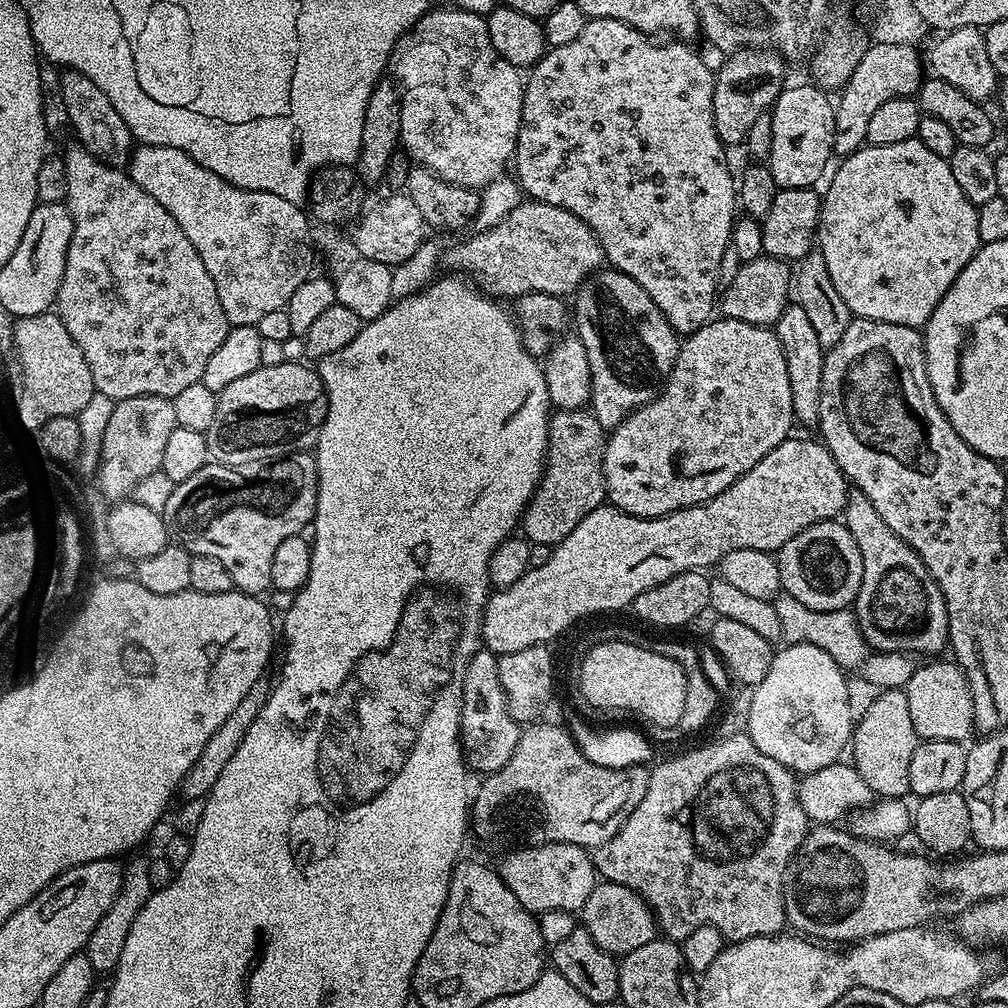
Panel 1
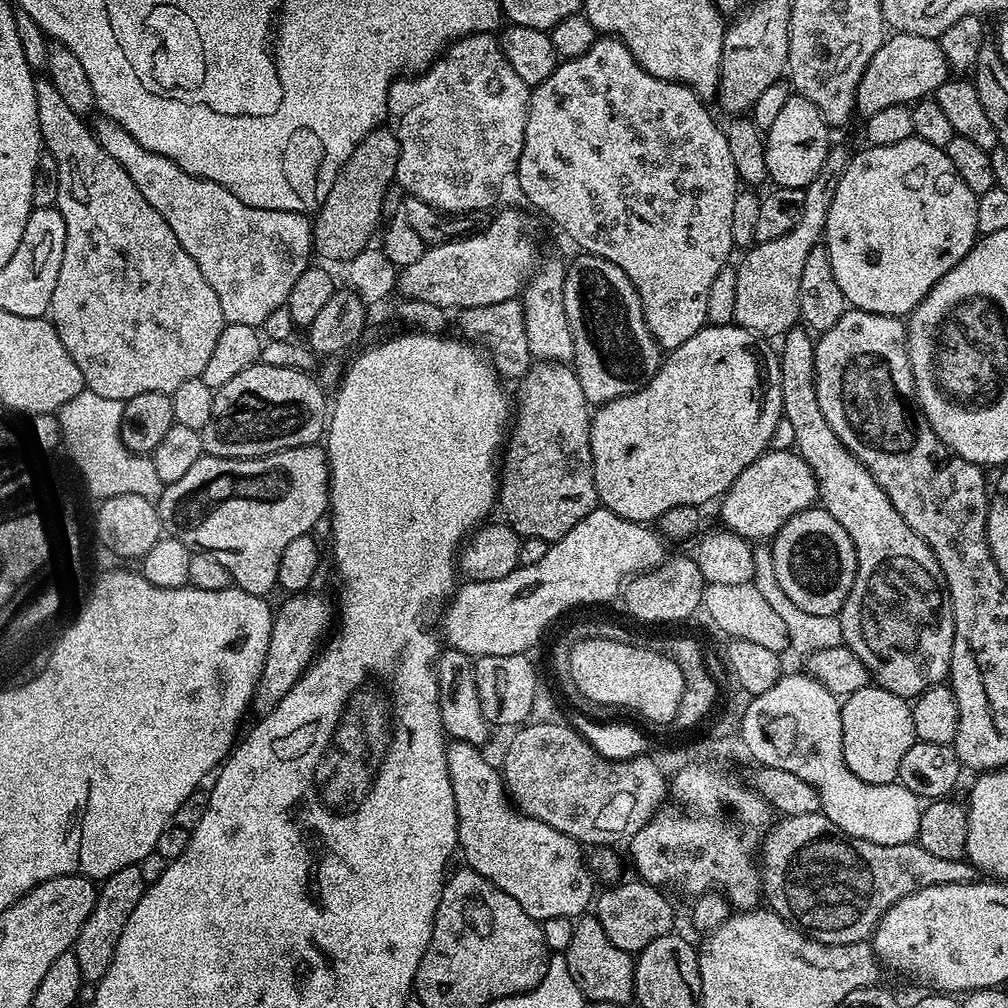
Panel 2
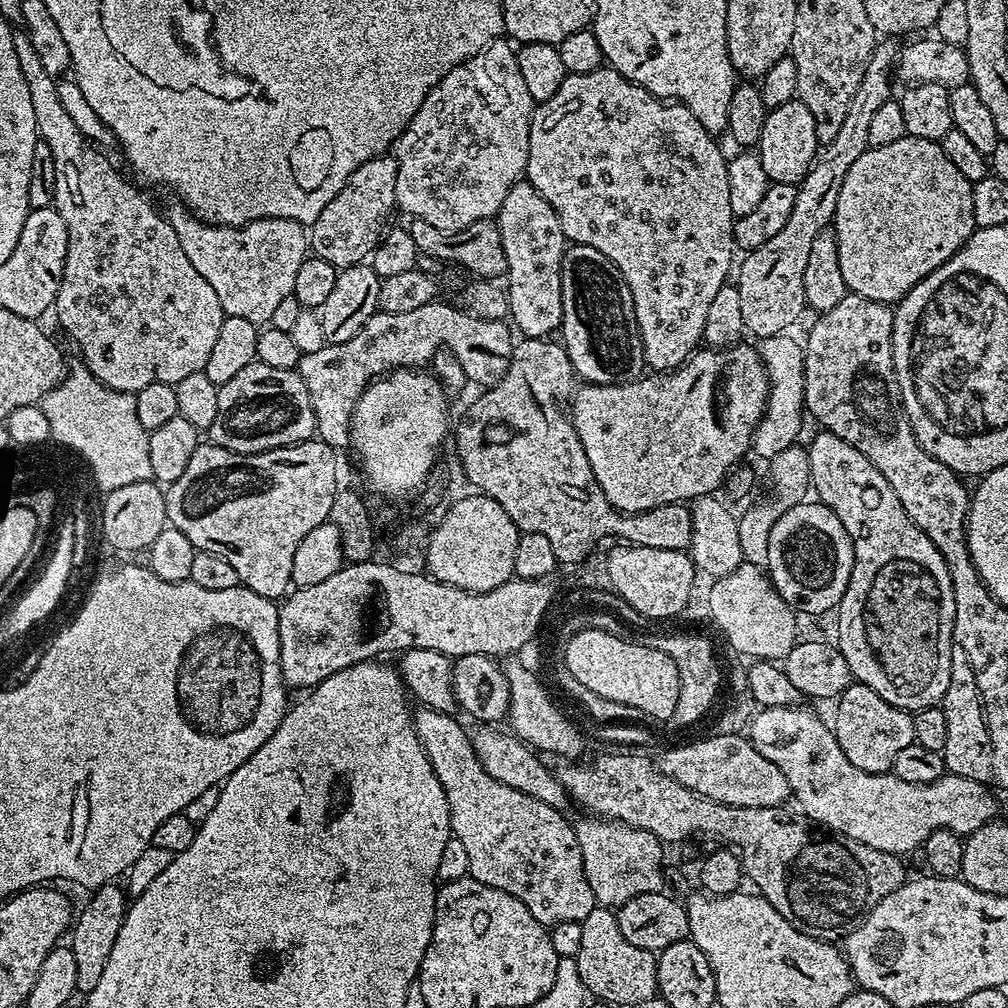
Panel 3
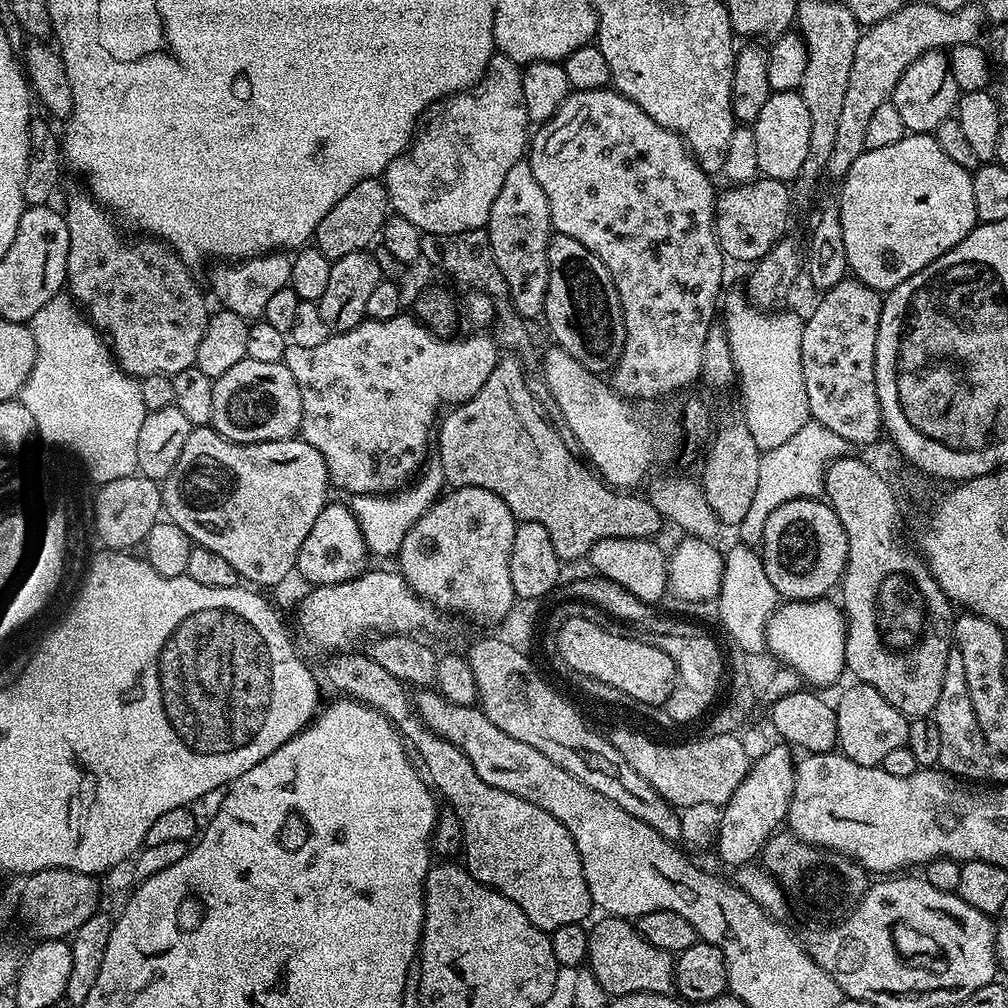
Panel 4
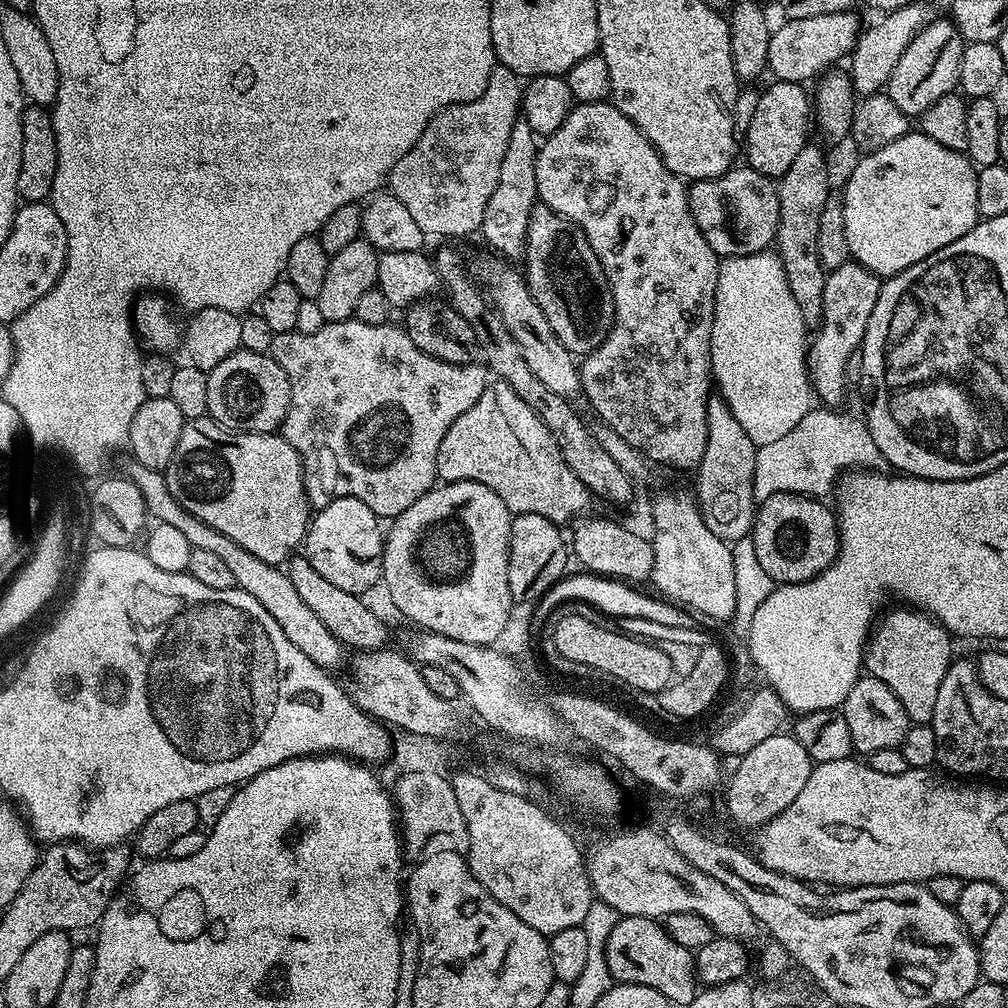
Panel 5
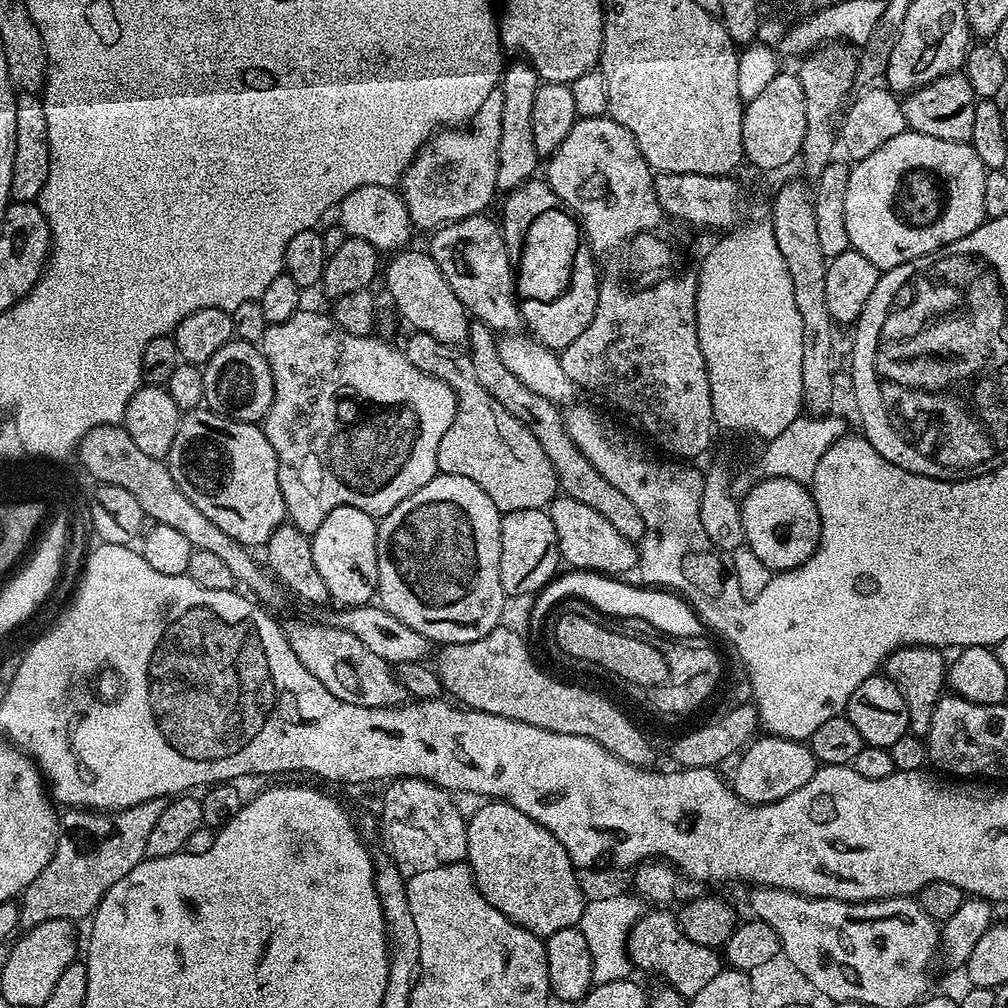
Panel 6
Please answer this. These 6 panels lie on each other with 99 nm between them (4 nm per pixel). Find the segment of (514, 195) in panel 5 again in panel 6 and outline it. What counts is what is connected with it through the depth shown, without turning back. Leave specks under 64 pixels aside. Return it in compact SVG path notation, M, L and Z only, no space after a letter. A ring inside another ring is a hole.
M509 63L502 73L498 85L502 90L502 138L498 142L498 174L496 187L501 193L507 194L519 184L525 184L537 175L536 147L534 146L534 130L530 126L530 114L534 110L534 94L542 81L536 75L531 64Z

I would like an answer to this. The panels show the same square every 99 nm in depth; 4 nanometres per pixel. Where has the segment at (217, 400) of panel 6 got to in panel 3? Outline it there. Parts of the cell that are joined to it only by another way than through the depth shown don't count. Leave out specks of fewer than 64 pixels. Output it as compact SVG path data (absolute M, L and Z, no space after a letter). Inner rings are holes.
M253 362L246 370L238 370L230 382L219 385L218 414L219 427L224 427L228 436L216 436L214 443L231 452L265 452L275 448L285 448L291 444L301 444L316 436L316 419L310 402L310 394L306 390L306 382L302 382L299 371L279 369Z

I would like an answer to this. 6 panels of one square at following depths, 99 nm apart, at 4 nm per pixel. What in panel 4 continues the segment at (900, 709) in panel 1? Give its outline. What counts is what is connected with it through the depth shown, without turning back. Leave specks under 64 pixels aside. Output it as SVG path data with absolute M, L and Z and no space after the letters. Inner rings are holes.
M852 682L852 685L841 694L840 701L835 701L834 707L838 718L838 751L841 756L850 758L850 762L858 762L858 766L867 768L879 768L883 765L886 754L907 745L909 717L903 716L897 708L890 706L890 702L886 702L886 698L882 698L882 694L874 690L874 686Z

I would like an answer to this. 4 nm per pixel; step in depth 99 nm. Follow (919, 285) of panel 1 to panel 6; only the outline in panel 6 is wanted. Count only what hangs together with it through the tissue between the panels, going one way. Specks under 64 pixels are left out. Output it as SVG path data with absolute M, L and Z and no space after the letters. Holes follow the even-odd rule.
M906 130L902 134L898 134L898 138L890 138L890 142L886 142L886 146L874 150L874 154L870 154L870 158L862 158L851 165L850 182L846 182L846 234L850 234L852 248L858 254L862 254L862 258L870 258L870 262L874 262L876 268L887 270L894 266L902 266L914 258L936 252L940 248L945 248L947 244L958 242L958 238L966 238L966 234L978 230L978 226L986 219L982 206L985 186L986 169L982 158L978 158L978 154L972 149L971 143L950 142L946 138Z

